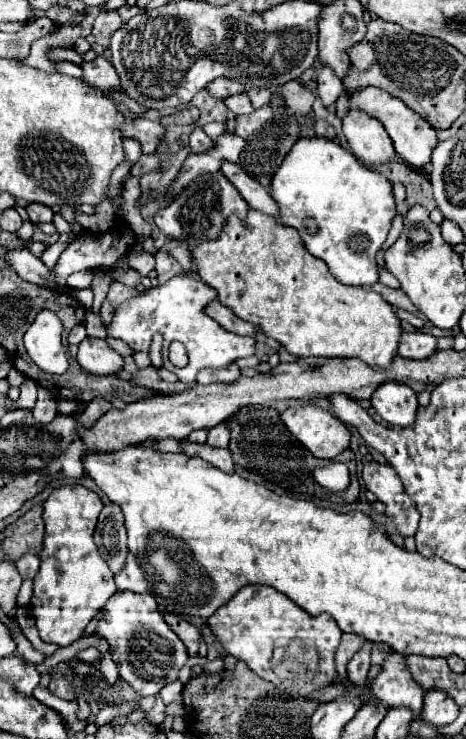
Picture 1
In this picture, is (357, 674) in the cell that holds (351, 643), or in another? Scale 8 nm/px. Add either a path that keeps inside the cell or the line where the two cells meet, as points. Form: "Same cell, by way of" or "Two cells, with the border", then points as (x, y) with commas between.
Two cells, with the border (347, 678), (347, 666), (349, 665), (350, 659), (352, 659), (352, 657), (367, 642)

